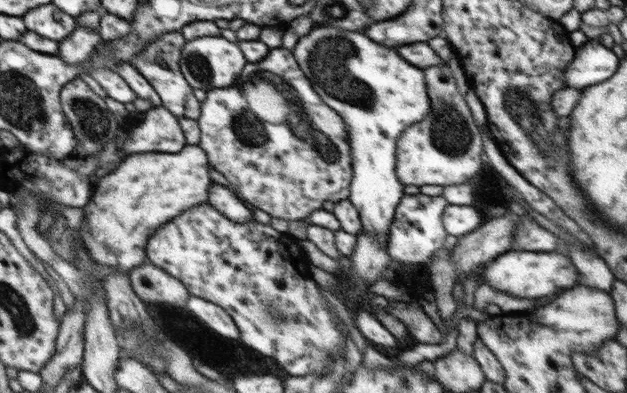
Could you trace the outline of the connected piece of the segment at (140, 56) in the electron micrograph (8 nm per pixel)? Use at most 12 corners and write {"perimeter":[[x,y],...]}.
{"perimeter":[[167,32],[129,64],[175,117],[196,120],[201,102],[180,71],[186,39]]}

